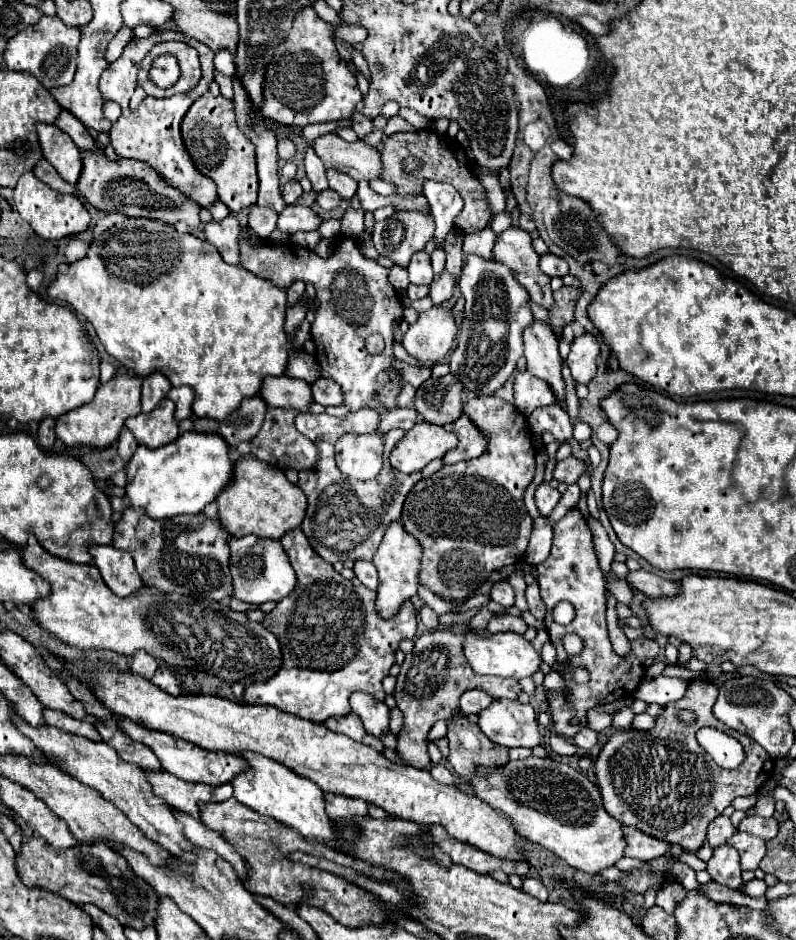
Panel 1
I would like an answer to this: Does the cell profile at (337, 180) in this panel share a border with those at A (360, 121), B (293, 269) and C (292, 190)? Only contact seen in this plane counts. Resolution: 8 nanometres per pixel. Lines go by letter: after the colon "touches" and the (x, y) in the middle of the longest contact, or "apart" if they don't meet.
A: apart
B: apart
C: apart

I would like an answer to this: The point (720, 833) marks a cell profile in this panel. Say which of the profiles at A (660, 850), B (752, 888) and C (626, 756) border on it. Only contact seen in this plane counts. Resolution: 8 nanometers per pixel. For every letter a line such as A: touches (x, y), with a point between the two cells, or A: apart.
A: apart
B: apart
C: touches (709, 825)

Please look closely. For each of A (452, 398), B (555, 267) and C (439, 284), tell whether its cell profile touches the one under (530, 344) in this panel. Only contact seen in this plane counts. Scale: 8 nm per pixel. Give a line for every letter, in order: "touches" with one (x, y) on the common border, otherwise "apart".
A: apart
B: apart
C: apart

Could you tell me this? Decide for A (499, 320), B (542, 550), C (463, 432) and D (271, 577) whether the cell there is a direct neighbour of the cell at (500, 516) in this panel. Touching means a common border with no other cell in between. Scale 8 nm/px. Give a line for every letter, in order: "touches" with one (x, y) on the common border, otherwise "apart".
A: touches (485, 395)
B: touches (528, 541)
C: touches (482, 433)
D: apart

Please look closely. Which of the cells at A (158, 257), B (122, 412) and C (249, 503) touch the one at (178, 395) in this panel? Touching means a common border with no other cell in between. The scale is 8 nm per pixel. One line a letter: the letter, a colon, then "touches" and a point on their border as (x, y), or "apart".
A: touches (193, 394)
B: apart
C: apart

